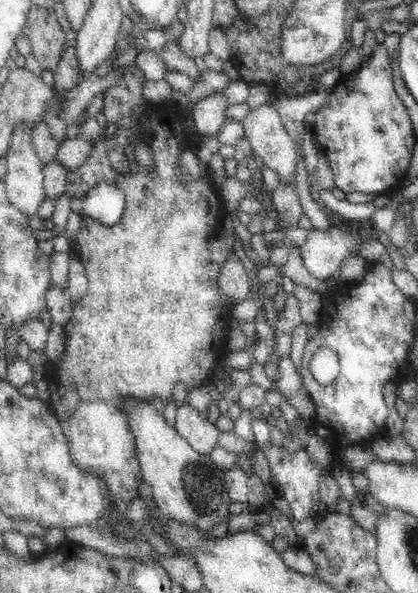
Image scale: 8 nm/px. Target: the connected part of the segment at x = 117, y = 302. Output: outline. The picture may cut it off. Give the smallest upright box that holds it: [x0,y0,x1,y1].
[45,64,230,511]

